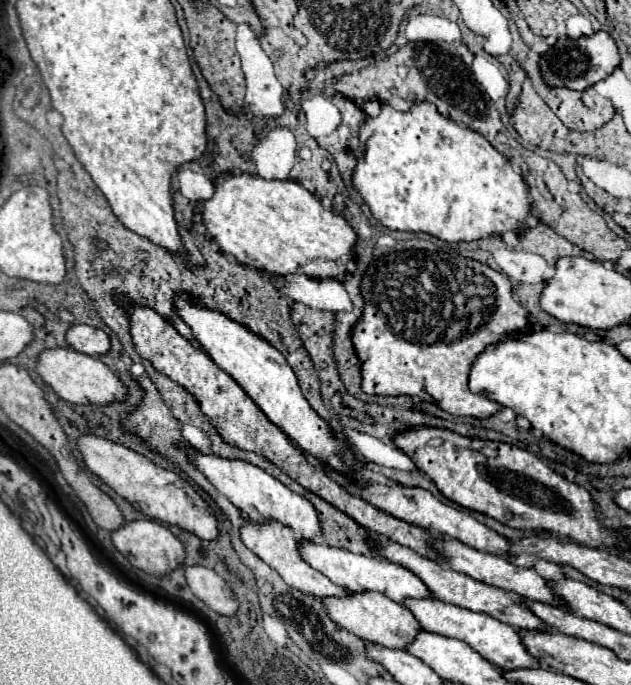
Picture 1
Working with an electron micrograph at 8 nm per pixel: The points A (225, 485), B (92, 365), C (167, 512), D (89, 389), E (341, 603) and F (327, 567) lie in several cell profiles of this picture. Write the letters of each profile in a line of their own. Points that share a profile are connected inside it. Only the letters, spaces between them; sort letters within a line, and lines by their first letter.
A
B D
C
E
F

